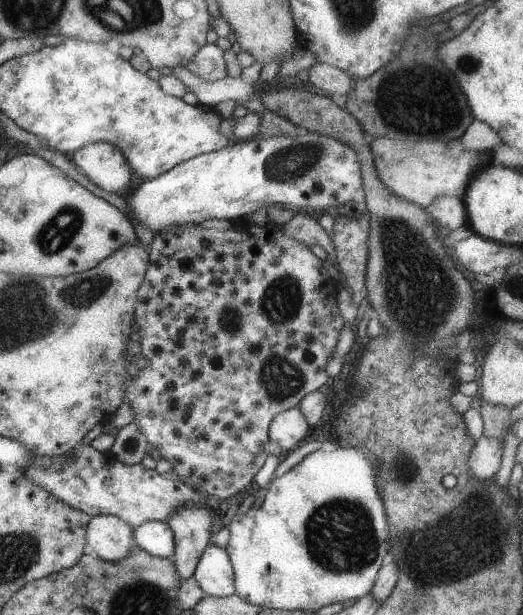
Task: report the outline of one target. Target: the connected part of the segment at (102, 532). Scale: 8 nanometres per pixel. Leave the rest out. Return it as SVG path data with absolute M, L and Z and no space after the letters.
M112 515L91 517L87 524L83 554L108 562L119 561L134 545L132 530L129 524Z

